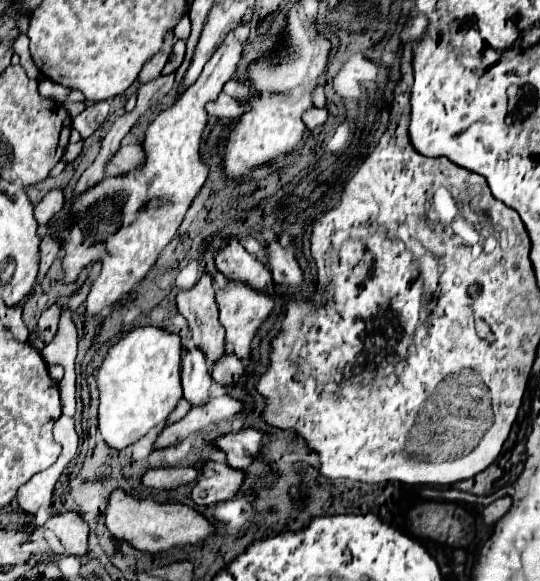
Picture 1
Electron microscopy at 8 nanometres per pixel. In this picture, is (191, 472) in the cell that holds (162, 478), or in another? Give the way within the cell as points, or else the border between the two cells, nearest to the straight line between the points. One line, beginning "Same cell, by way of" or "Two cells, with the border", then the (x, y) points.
Same cell, by way of (177, 476)

